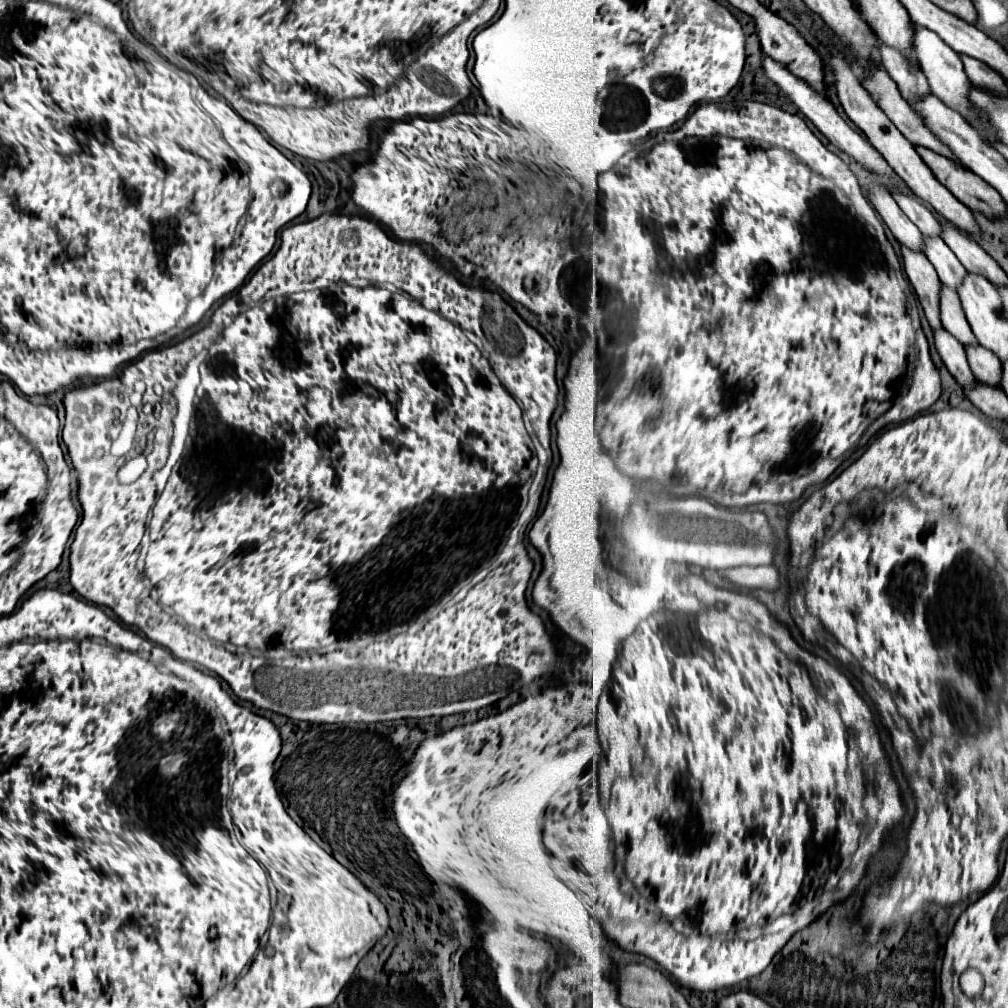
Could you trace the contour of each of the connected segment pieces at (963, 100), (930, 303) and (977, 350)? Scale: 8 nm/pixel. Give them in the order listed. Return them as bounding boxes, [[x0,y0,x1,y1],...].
[[914,24,974,116],[902,246,942,328],[968,346,1000,388]]

